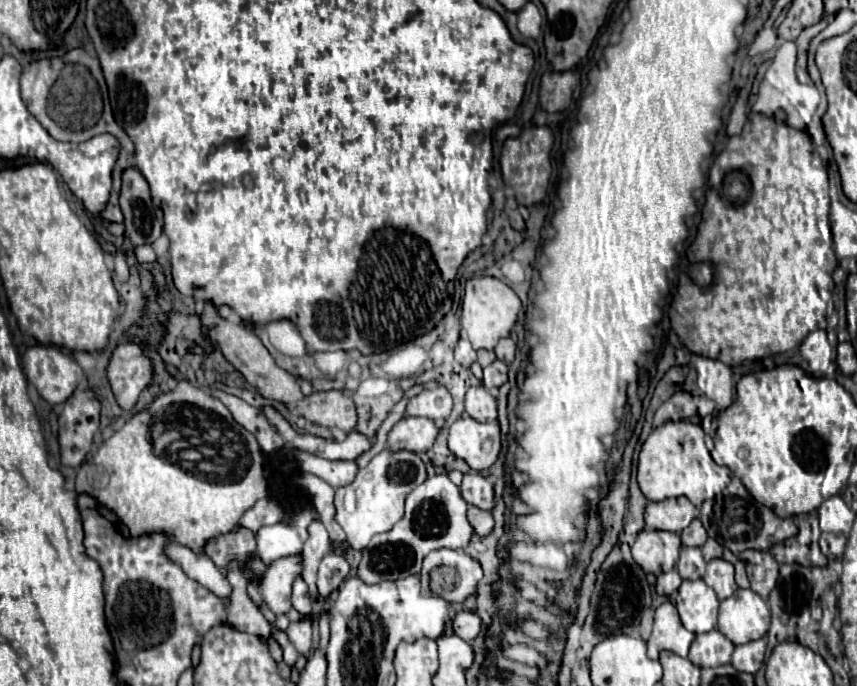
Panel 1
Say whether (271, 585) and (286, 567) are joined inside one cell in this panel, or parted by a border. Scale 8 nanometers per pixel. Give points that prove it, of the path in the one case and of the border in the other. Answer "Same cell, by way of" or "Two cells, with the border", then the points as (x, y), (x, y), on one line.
Same cell, by way of (274, 578)

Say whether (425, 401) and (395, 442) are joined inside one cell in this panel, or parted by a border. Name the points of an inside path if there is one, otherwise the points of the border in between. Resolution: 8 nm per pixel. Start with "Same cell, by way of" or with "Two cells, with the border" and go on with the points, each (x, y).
Two cells, with the border (407, 415), (431, 418), (434, 422), (436, 422), (436, 424), (439, 427), (441, 427)

